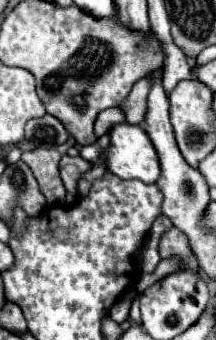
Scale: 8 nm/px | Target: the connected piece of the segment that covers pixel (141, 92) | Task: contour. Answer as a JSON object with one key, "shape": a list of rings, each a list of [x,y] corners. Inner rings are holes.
{"shape":[[[141,78],[129,92],[127,100],[123,100],[123,104],[119,106],[125,114],[125,122],[143,124],[147,112],[147,94],[149,94],[149,84],[145,84],[145,78]]]}

